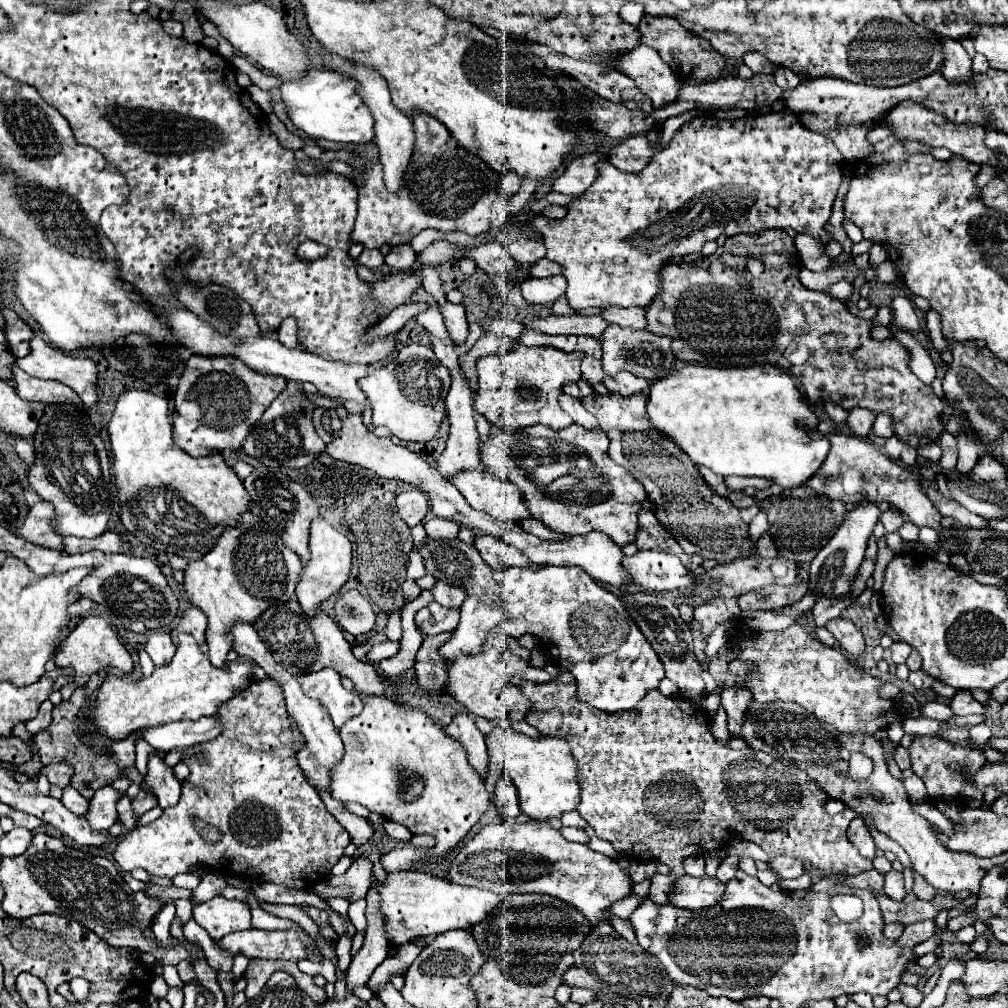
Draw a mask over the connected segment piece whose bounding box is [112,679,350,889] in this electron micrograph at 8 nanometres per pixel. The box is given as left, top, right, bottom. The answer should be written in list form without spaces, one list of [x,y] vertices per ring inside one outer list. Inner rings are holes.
[[[264,679],[264,681],[258,681],[258,683],[252,683],[250,687],[246,687],[244,691],[240,691],[238,695],[234,695],[230,701],[226,701],[218,713],[216,713],[224,725],[224,731],[220,737],[208,741],[208,743],[200,743],[198,747],[202,749],[202,753],[194,753],[194,755],[188,755],[184,759],[184,763],[190,767],[190,777],[186,783],[182,783],[182,797],[180,797],[180,803],[176,807],[168,807],[164,809],[164,813],[152,821],[150,825],[146,827],[136,827],[134,831],[130,831],[126,835],[124,841],[120,841],[112,853],[114,861],[122,867],[122,871],[132,871],[132,869],[146,869],[148,873],[152,875],[158,875],[158,877],[176,877],[178,873],[186,873],[190,867],[198,865],[198,863],[204,863],[206,867],[214,869],[214,867],[220,867],[220,871],[224,871],[224,875],[236,875],[236,877],[242,877],[246,881],[272,881],[272,883],[278,883],[278,885],[284,885],[288,889],[312,889],[316,883],[320,881],[326,881],[326,877],[330,875],[330,869],[338,863],[338,859],[344,855],[344,849],[348,847],[350,843],[350,835],[344,831],[344,827],[326,811],[320,795],[316,793],[316,789],[306,781],[306,777],[302,775],[302,769],[298,767],[298,761],[296,761],[296,753],[298,753],[298,739],[302,739],[302,735],[298,735],[298,727],[294,727],[294,723],[290,723],[290,717],[286,715],[286,701],[284,701],[284,695],[282,695],[282,689],[280,685],[274,681],[274,679]],[[200,755],[206,755],[208,757],[208,763],[202,763],[200,761]],[[194,817],[206,821],[208,825],[216,825],[220,831],[222,831],[222,839],[218,843],[206,843],[200,833],[194,829]]]

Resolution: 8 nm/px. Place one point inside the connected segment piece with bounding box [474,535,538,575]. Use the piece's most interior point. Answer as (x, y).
(497, 553)

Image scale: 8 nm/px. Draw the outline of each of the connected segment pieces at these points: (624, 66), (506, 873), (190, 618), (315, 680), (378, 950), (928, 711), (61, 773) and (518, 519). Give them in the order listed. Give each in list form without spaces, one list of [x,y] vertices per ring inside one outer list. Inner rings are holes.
[[[638,45],[622,55],[616,67],[638,83],[638,87],[652,99],[654,107],[672,103],[680,95],[682,81],[662,61],[658,51],[650,49],[648,45]]]
[[[502,821],[498,825],[482,827],[466,845],[452,857],[448,881],[460,885],[472,885],[494,893],[544,893],[558,897],[586,915],[586,919],[598,927],[602,913],[632,893],[632,879],[628,871],[618,867],[616,859],[610,859],[588,845],[566,841],[560,831],[554,831],[548,821]]]
[[[190,607],[184,617],[180,619],[180,625],[170,633],[172,635],[172,641],[178,645],[178,633],[190,633],[198,645],[204,645],[206,643],[206,615],[196,609],[196,607]]]
[[[322,669],[318,673],[302,675],[298,677],[298,683],[302,685],[304,695],[308,695],[310,699],[318,699],[318,703],[322,703],[336,731],[342,727],[342,723],[346,723],[346,719],[352,719],[362,711],[364,697],[346,691],[340,683],[340,675],[334,669]]]
[[[368,891],[366,899],[367,907],[365,911],[368,917],[368,929],[366,929],[366,939],[362,949],[356,953],[356,957],[350,963],[348,969],[348,985],[346,989],[352,993],[356,985],[366,985],[374,969],[388,957],[388,941],[384,935],[384,917],[380,915],[380,896],[376,891]]]
[[[940,701],[924,703],[920,707],[920,711],[922,711],[924,717],[932,717],[932,719],[940,719],[940,721],[947,721],[954,715],[950,707]]]
[[[54,763],[54,765],[44,767],[44,775],[48,777],[48,781],[58,787],[68,787],[72,773],[74,773],[74,769],[70,769],[68,763]]]
[[[460,471],[450,479],[450,483],[458,487],[474,509],[500,521],[522,523],[532,517],[520,489],[514,483],[492,477],[486,471]]]

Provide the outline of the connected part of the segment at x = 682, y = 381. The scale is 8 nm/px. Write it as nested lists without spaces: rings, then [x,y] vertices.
[[[686,365],[656,381],[648,391],[652,425],[676,441],[696,463],[718,475],[766,477],[782,489],[806,483],[826,461],[830,441],[812,439],[804,419],[818,419],[802,399],[796,379],[780,367],[704,367]]]

